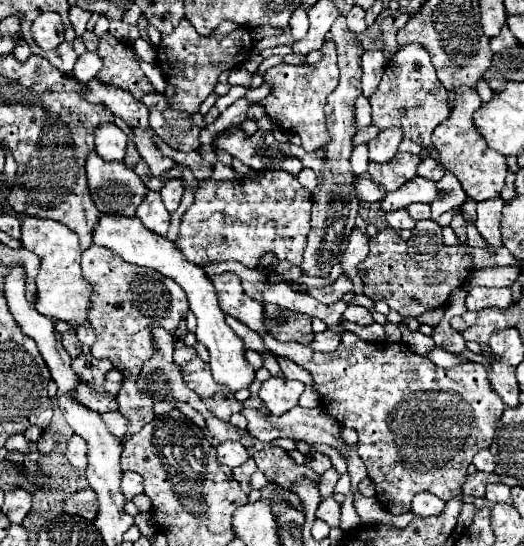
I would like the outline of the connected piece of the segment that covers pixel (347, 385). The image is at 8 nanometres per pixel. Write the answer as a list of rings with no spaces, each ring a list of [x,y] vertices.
[[[221,273],[209,277],[217,297],[219,305],[227,315],[237,317],[241,323],[245,323],[249,329],[257,331],[263,341],[265,349],[273,351],[275,355],[287,357],[295,361],[297,365],[305,367],[315,381],[315,387],[321,395],[323,407],[345,427],[353,427],[359,433],[359,457],[363,459],[367,467],[367,475],[373,479],[377,489],[379,503],[393,515],[407,513],[411,509],[411,501],[417,493],[429,491],[437,497],[447,497],[447,489],[461,489],[467,467],[473,459],[473,455],[479,449],[485,449],[491,445],[497,429],[497,421],[505,409],[503,399],[493,391],[487,371],[481,363],[467,361],[453,369],[437,367],[431,359],[421,357],[409,349],[405,343],[369,343],[361,341],[355,333],[343,333],[339,347],[333,353],[317,353],[305,345],[299,343],[283,343],[265,333],[265,327],[261,323],[263,319],[263,305],[241,289],[241,281],[235,273]]]

